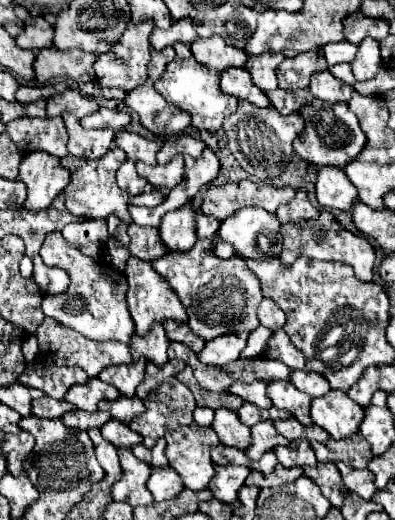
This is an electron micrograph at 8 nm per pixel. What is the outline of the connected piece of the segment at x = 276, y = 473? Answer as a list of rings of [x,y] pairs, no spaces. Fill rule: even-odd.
[[[277,466],[271,474],[259,474],[259,472],[251,472],[245,480],[247,486],[259,486],[259,488],[265,488],[265,486],[283,486],[287,482],[293,482],[297,478],[303,476],[303,470],[299,466],[293,466],[293,468],[283,468],[283,466]]]

